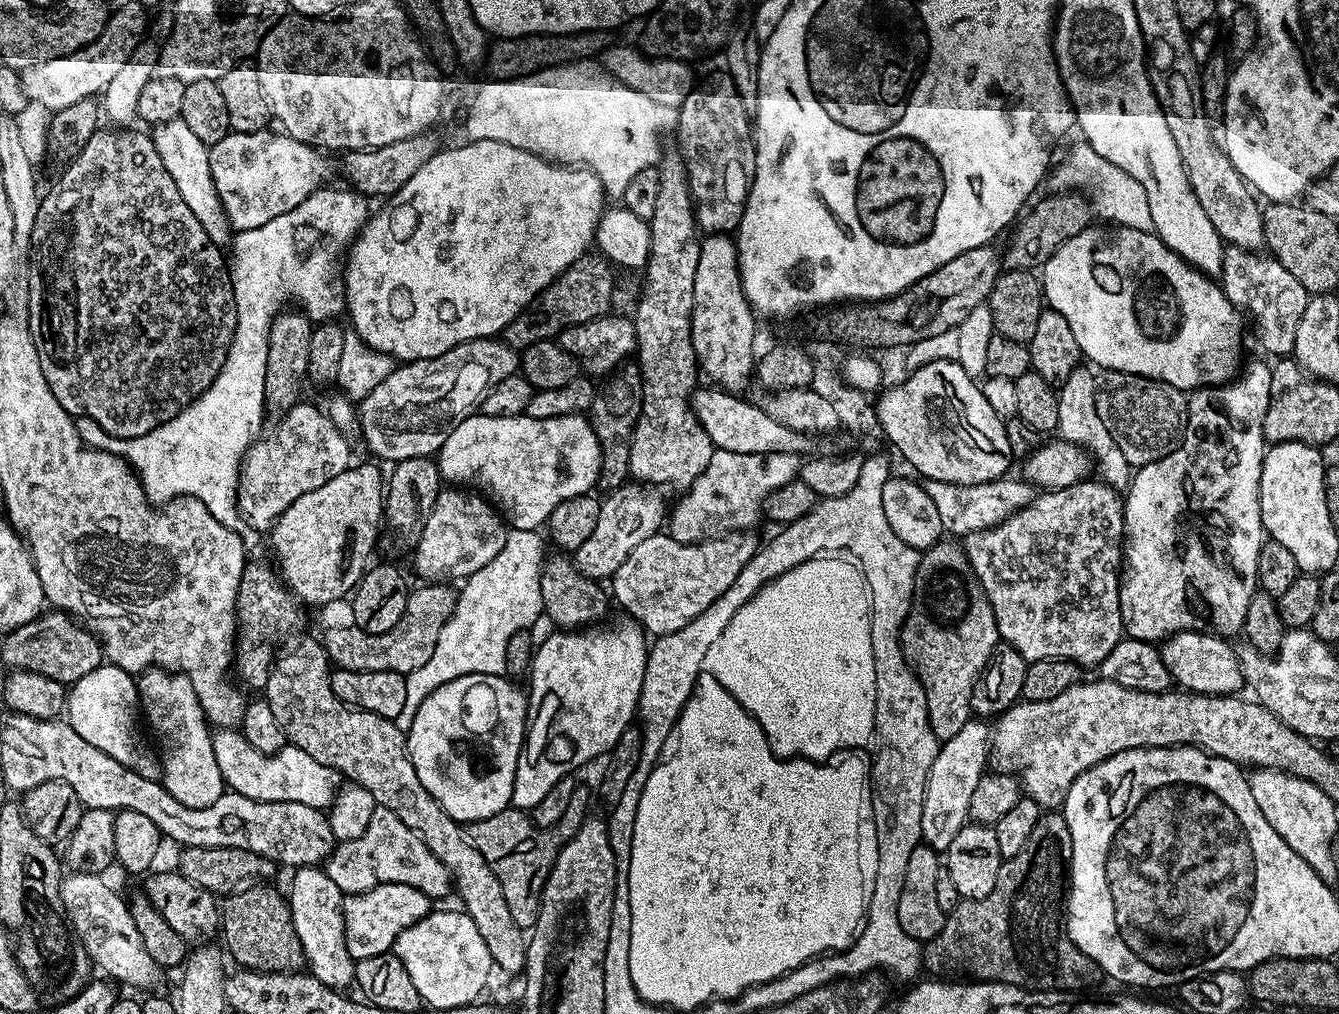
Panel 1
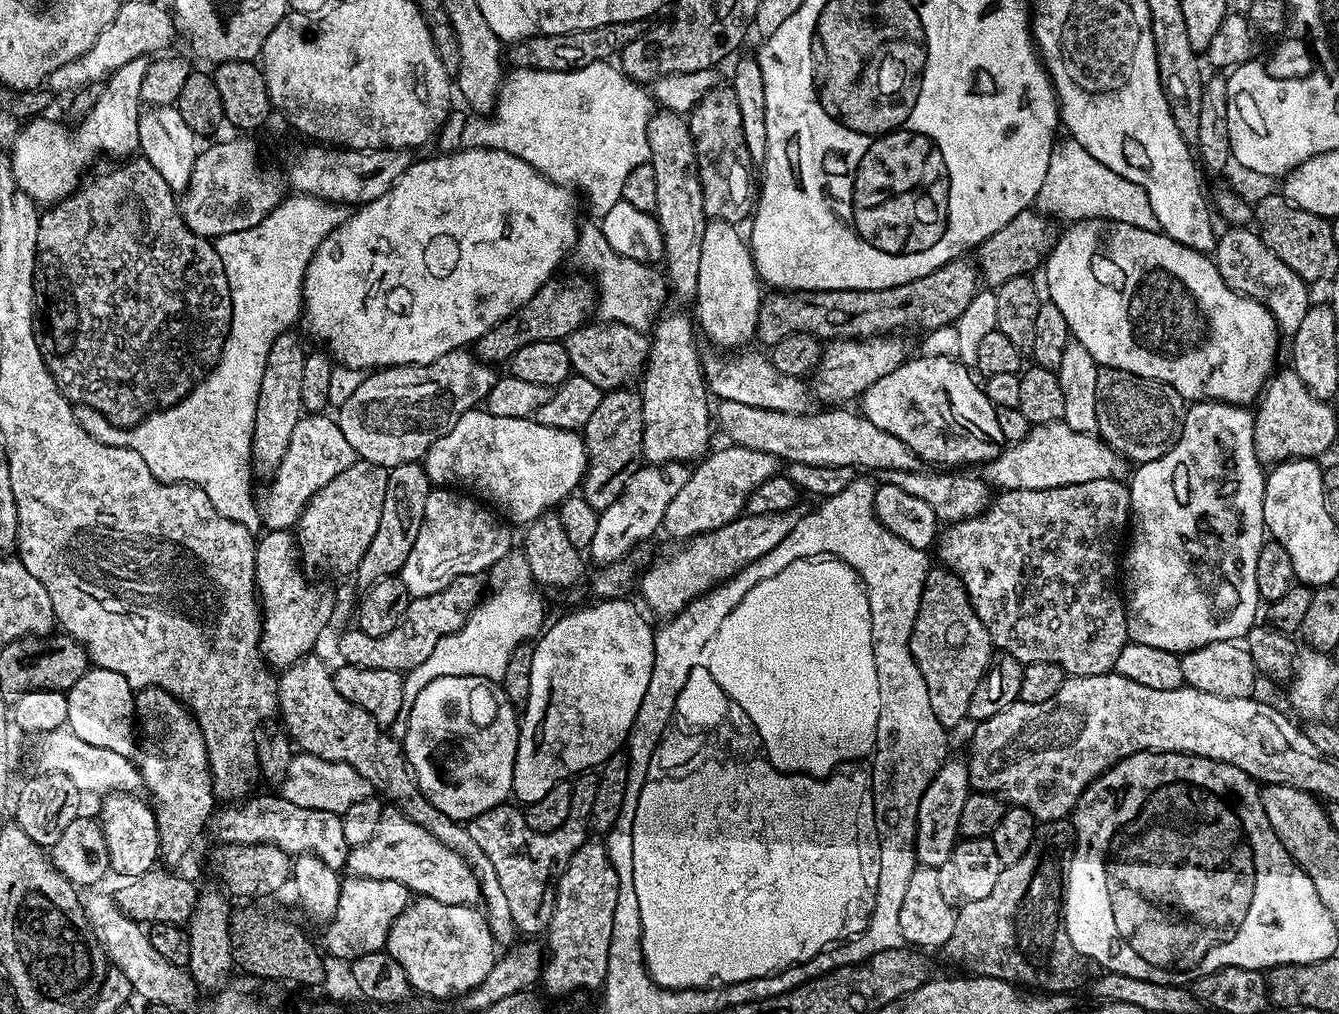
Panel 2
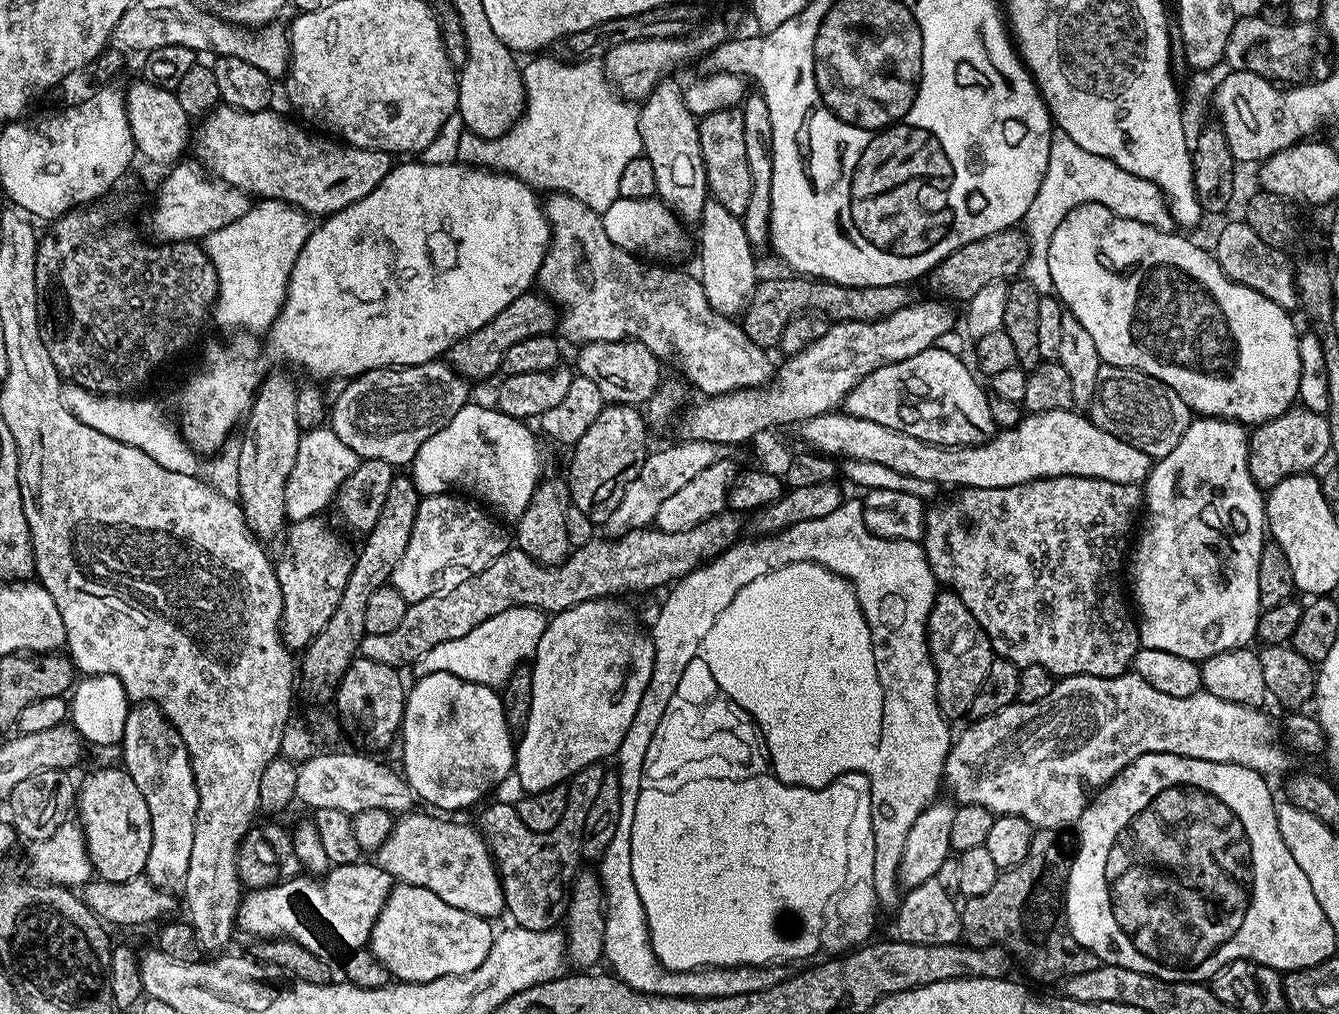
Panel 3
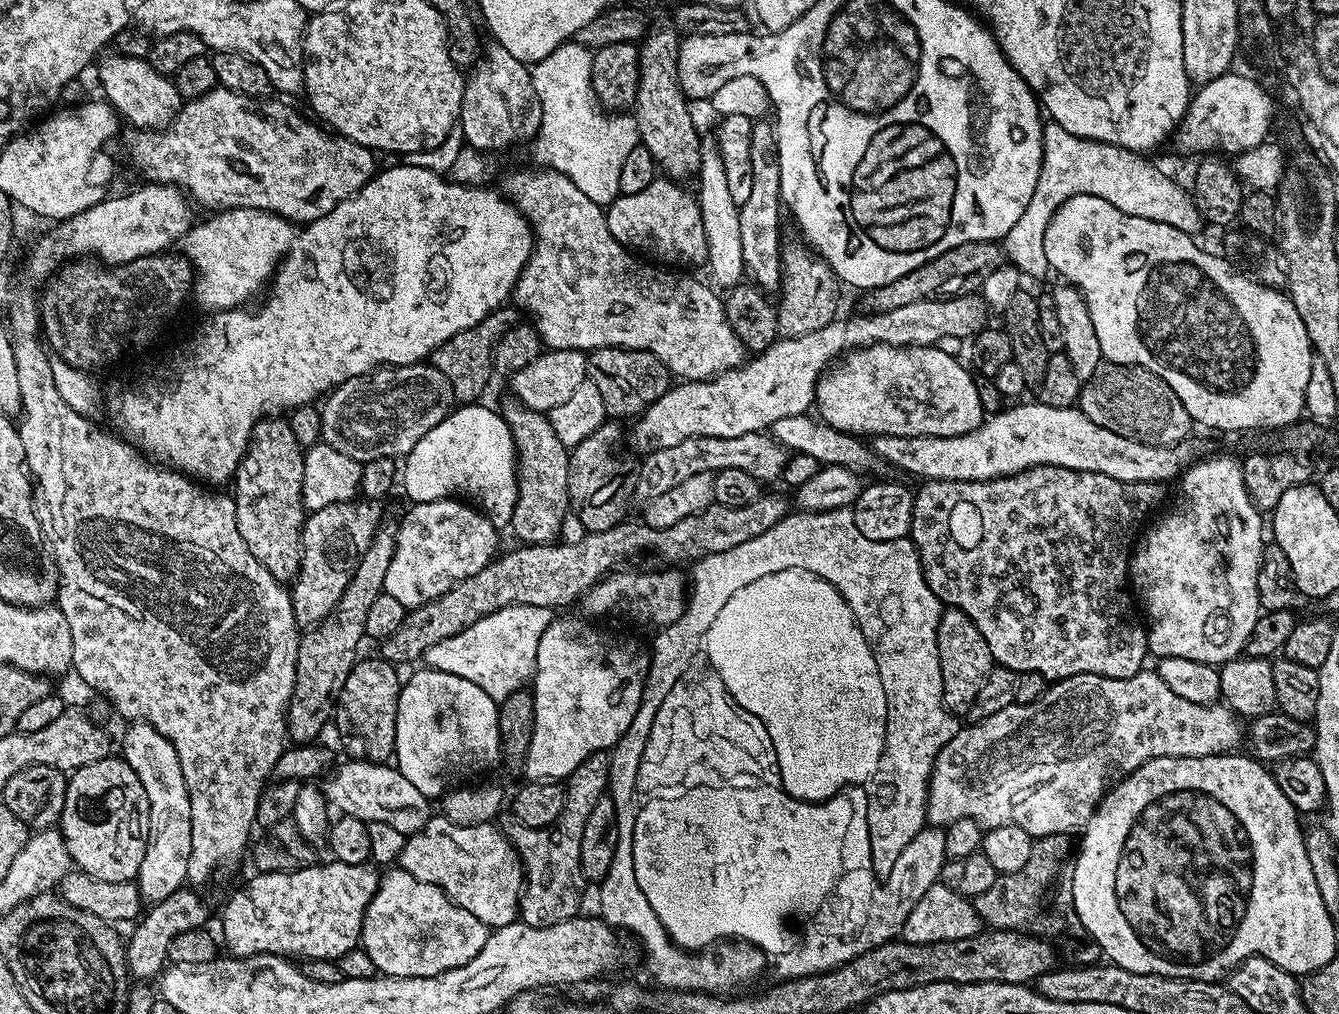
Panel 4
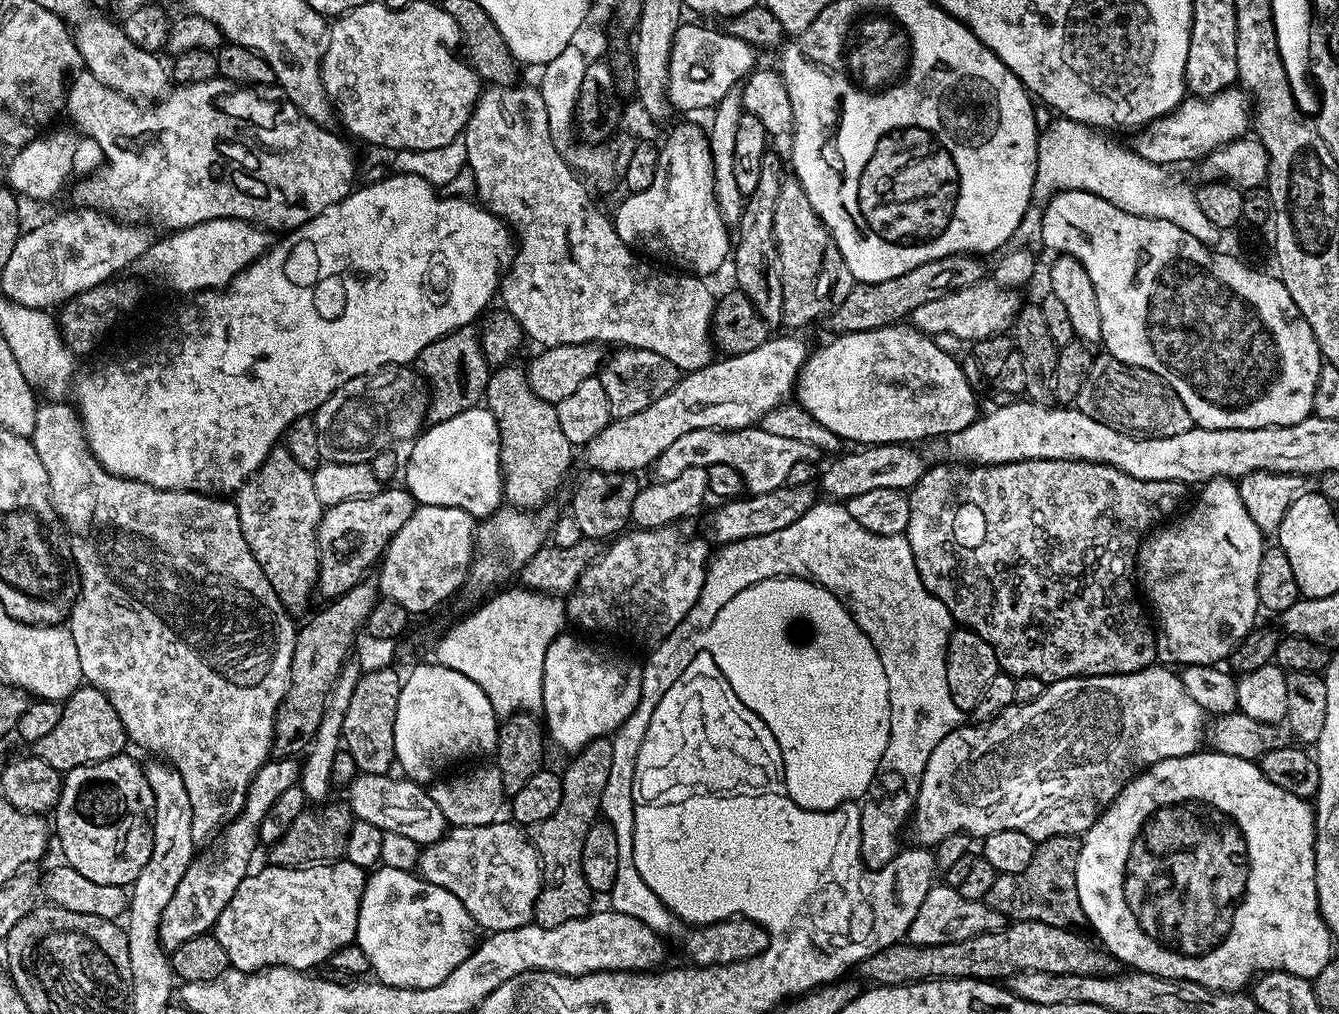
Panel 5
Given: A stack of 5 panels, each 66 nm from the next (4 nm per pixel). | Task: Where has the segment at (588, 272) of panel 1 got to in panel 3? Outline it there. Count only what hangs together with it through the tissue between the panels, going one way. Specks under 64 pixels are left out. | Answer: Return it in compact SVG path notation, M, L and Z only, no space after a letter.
M529 290L523 296L514 298L502 314L490 318L486 326L474 330L463 336L461 340L452 343L446 353L447 363L452 365L459 376L469 382L475 380L488 380L492 375L497 375L502 366L502 358L506 358L506 350L514 346L514 342L522 342L527 336L546 336L557 327L558 309L547 296Z

